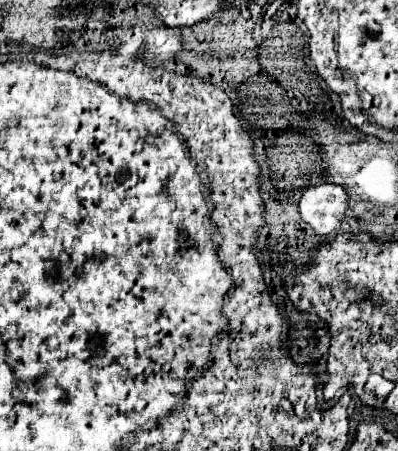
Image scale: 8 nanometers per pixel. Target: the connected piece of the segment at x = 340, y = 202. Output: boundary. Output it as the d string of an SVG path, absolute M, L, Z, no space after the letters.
M322 182L302 194L300 216L318 236L326 238L340 228L348 204L348 194L342 186Z

